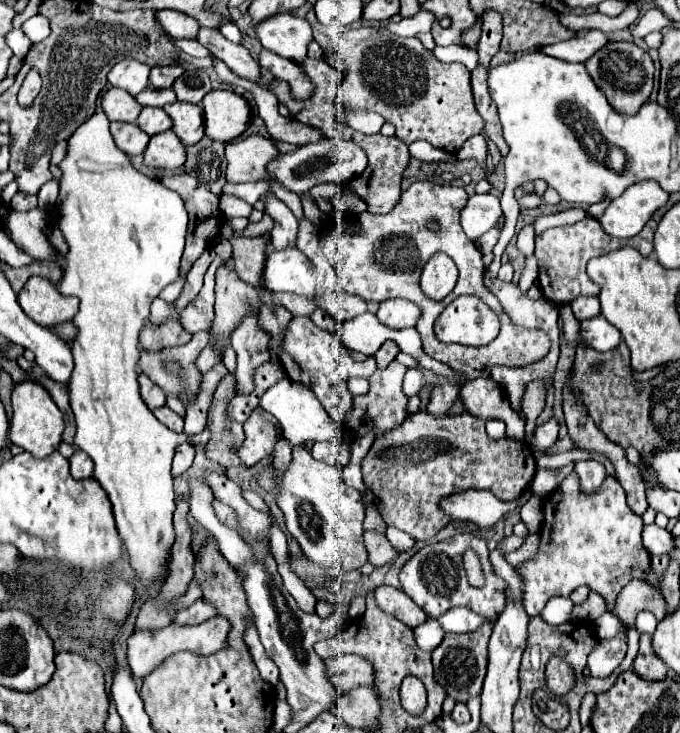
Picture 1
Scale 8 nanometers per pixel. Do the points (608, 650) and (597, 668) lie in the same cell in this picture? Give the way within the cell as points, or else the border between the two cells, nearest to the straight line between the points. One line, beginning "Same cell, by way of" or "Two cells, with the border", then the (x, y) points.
Same cell, by way of (600, 657)

